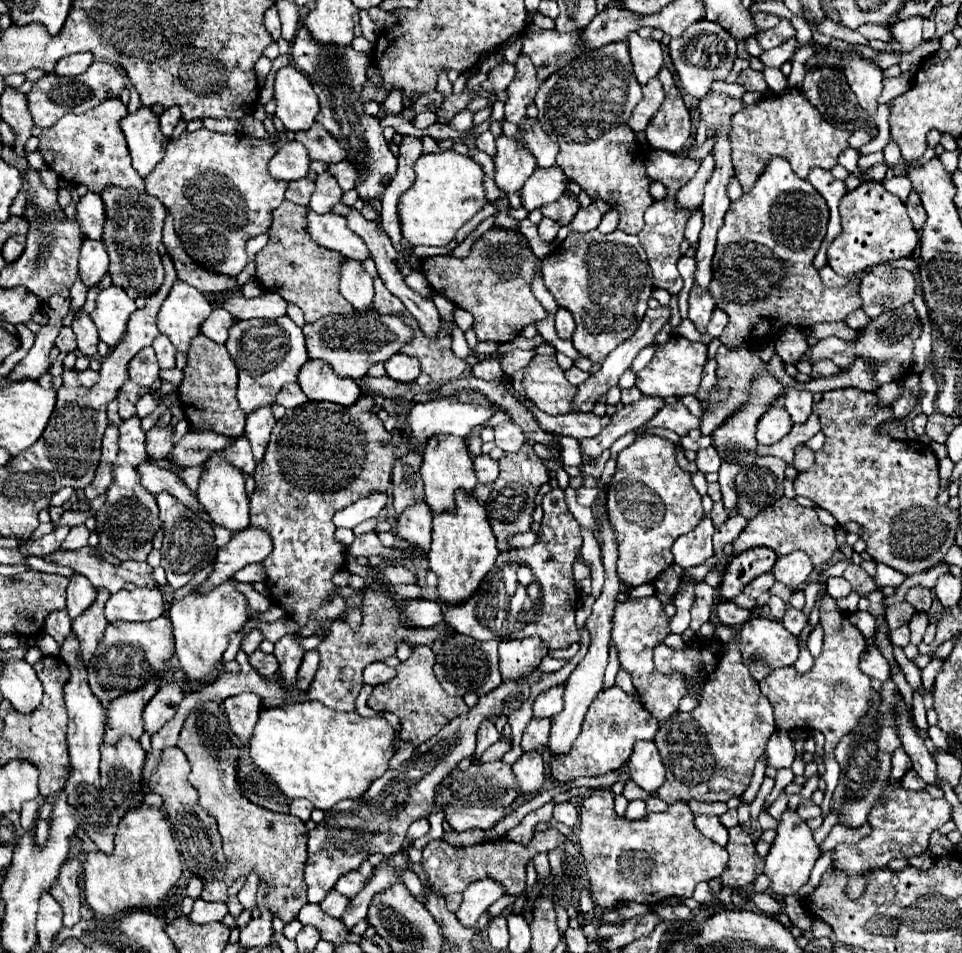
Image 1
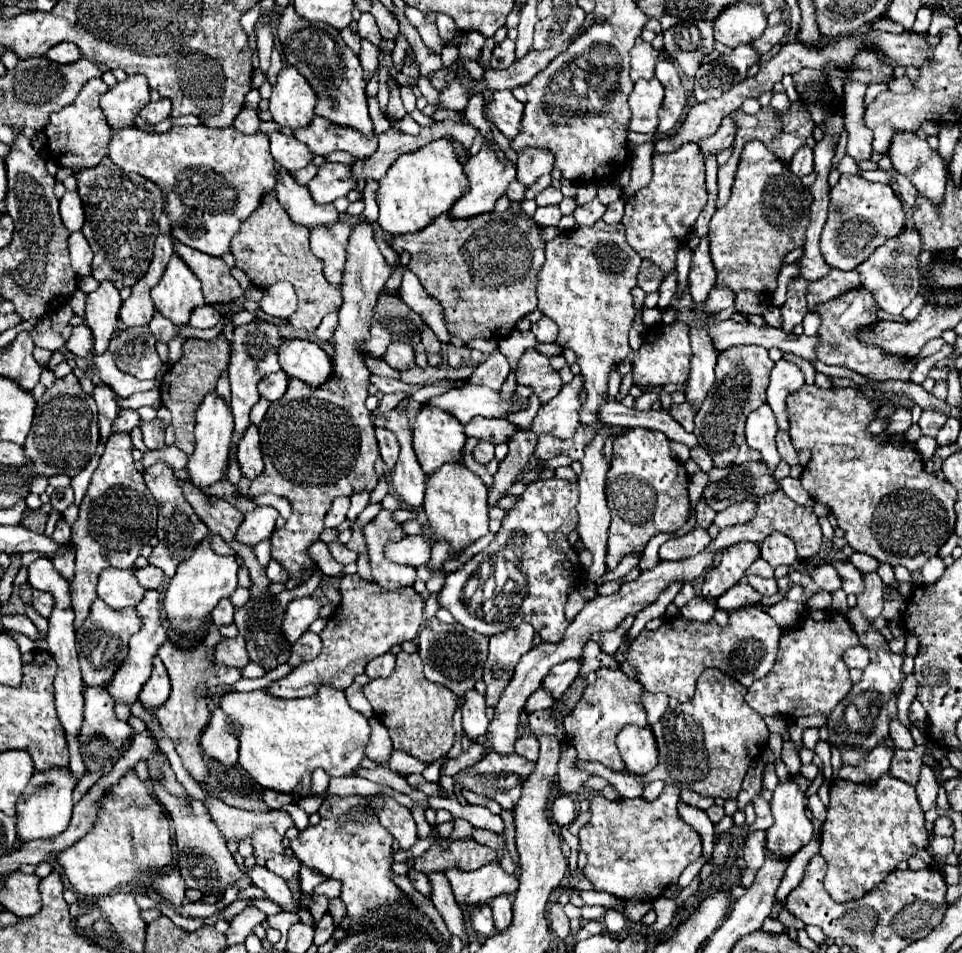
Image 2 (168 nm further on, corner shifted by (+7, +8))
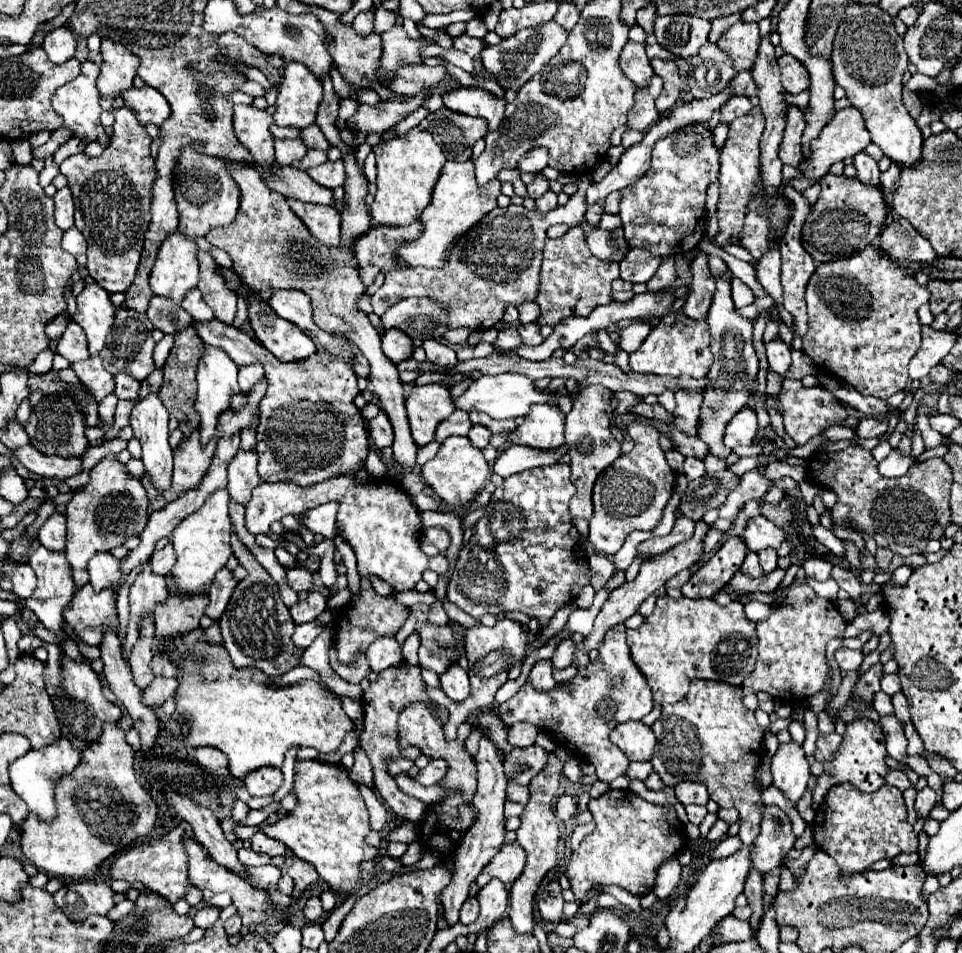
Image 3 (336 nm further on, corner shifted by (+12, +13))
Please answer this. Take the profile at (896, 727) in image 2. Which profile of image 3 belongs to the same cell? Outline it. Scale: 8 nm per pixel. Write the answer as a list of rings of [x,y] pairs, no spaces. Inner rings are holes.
[[[878,691],[878,695],[874,695],[874,709],[880,715],[892,715],[894,713],[892,703],[890,703],[890,697],[884,691]]]

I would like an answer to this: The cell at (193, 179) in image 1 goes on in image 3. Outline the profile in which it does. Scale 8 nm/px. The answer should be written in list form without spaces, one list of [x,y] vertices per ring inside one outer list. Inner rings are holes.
[[[184,147],[174,173],[174,195],[180,211],[180,231],[190,239],[204,237],[212,227],[222,227],[234,221],[240,191],[226,171],[226,161],[220,157],[206,157],[194,147]]]

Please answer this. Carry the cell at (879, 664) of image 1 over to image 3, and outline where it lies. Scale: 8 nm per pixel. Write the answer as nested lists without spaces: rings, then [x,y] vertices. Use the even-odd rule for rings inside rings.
[[[840,647],[834,651],[834,659],[840,667],[840,671],[856,671],[864,659],[862,651],[852,651],[852,649],[846,649],[846,647]]]

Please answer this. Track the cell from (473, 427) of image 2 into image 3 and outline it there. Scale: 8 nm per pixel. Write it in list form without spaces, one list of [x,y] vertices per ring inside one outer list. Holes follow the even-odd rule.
[[[456,409],[448,419],[444,419],[436,431],[436,443],[442,443],[446,437],[450,435],[468,435],[472,423],[468,419],[468,413],[466,411],[460,411]]]

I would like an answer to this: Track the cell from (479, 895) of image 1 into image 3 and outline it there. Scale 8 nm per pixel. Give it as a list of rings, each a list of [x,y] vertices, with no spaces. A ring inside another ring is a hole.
[[[504,843],[500,851],[494,855],[494,859],[478,875],[476,883],[484,887],[490,879],[500,879],[504,885],[512,885],[522,871],[524,871],[522,847],[518,843]]]

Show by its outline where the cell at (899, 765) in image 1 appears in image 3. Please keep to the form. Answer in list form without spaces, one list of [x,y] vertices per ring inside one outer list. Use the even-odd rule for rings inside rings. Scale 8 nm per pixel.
[[[820,733],[820,735],[818,735],[818,741],[816,741],[816,753],[814,753],[816,761],[826,761],[826,759],[830,759],[830,755],[836,753],[840,741],[842,741],[842,737],[840,737],[838,733],[830,733],[830,735],[822,735],[822,733]]]

